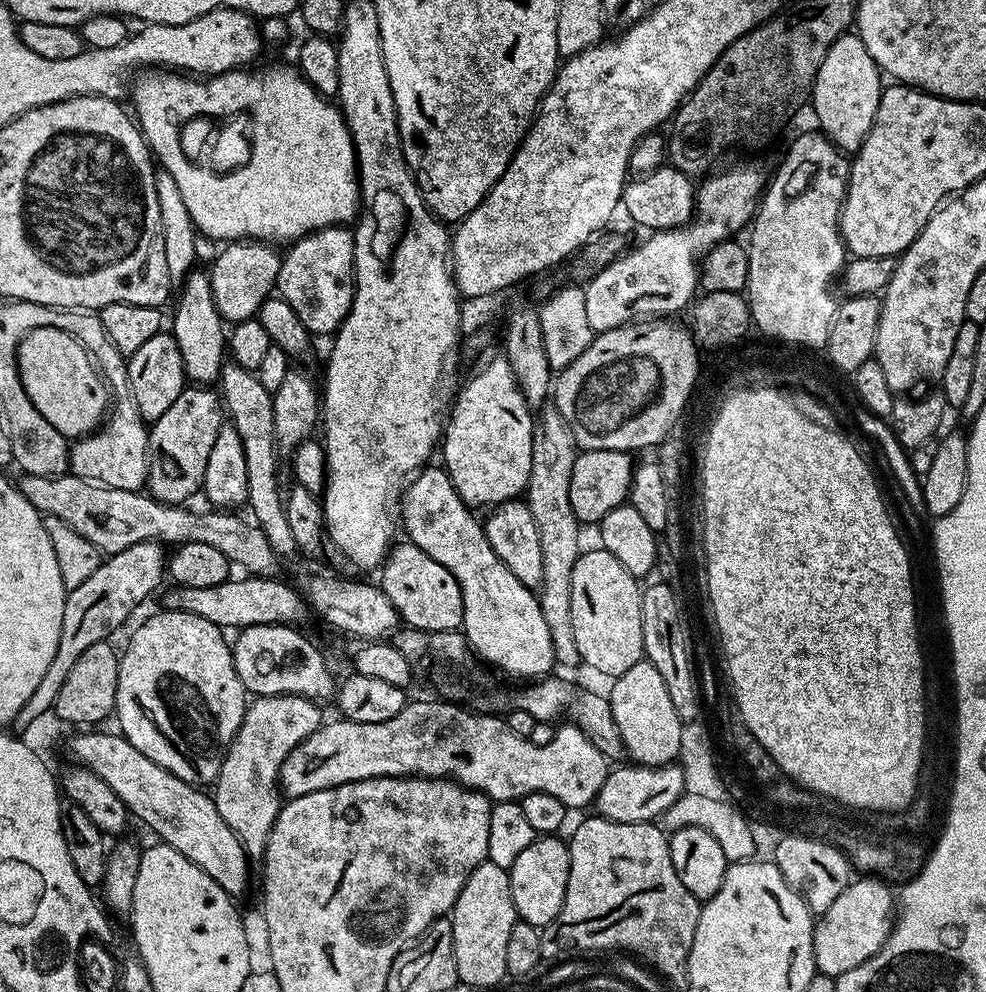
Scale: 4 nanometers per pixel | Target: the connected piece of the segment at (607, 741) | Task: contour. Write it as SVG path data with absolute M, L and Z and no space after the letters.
M549 674L539 680L534 680L523 685L524 692L500 692L496 700L505 704L505 709L526 710L526 714L534 714L537 722L556 722L561 718L567 718L571 723L588 735L590 742L598 746L602 755L609 761L620 762L625 759L626 753L622 734L618 734L618 722L614 722L614 712L608 701L608 696L599 696L588 688L579 688L568 680L563 680L557 674Z

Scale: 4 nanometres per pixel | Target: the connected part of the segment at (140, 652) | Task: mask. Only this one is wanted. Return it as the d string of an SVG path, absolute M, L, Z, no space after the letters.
M160 610L157 616L142 621L124 652L122 648L114 713L114 720L120 723L119 735L125 736L134 750L142 750L150 762L158 762L158 766L187 784L208 786L215 781L244 717L246 693L232 665L232 650L224 636L218 625L206 622L198 614Z

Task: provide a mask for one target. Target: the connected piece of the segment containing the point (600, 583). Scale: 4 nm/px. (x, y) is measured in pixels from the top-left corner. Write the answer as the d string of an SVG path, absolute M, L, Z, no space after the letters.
M602 546L581 551L574 562L574 574L570 578L570 622L574 626L574 646L578 646L581 661L607 678L626 674L634 662L645 659L642 638L642 588L637 577L630 573Z

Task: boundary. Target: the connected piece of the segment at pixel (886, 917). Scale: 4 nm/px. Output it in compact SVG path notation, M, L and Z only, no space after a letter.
M856 879L848 883L842 894L838 894L837 900L830 905L830 910L819 913L812 925L816 971L827 976L841 976L846 974L846 970L854 970L854 966L862 966L862 962L874 958L874 954L882 950L886 938L892 932L893 889L883 880Z

